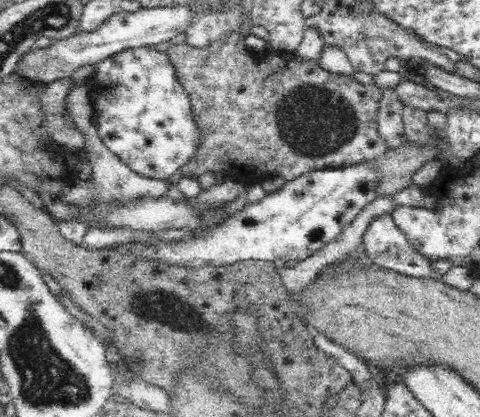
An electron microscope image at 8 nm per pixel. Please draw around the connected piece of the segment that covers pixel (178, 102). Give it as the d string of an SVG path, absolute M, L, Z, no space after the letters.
M156 45L122 49L112 57L93 65L91 75L84 80L84 85L95 102L99 138L133 172L165 181L177 173L177 168L192 156L198 144L198 131L192 123L190 97L178 80L178 71L170 60L168 50L162 52Z

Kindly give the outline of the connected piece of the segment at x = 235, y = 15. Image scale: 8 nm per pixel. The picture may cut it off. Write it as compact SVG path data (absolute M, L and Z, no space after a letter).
M238 6L224 13L208 14L208 16L198 18L194 25L186 30L186 44L196 50L208 48L223 32L241 24L240 9L241 6Z

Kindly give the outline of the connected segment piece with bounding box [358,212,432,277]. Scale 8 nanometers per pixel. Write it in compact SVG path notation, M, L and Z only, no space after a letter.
M390 212L375 216L358 250L379 266L414 276L432 276L431 261L412 249Z

